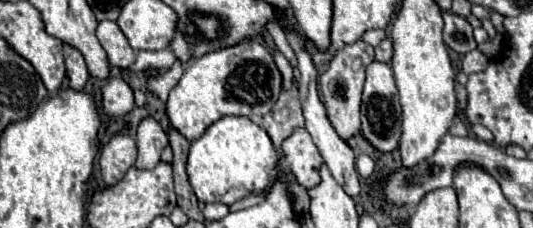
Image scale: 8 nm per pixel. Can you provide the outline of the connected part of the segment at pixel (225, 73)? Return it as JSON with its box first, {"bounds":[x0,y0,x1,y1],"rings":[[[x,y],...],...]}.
{"bounds":[166,40,282,142],"rings":[[[246,40],[238,46],[210,52],[192,62],[170,92],[166,114],[170,126],[192,142],[222,116],[264,116],[270,112],[280,92],[282,76],[274,64],[272,54],[260,42]]]}

